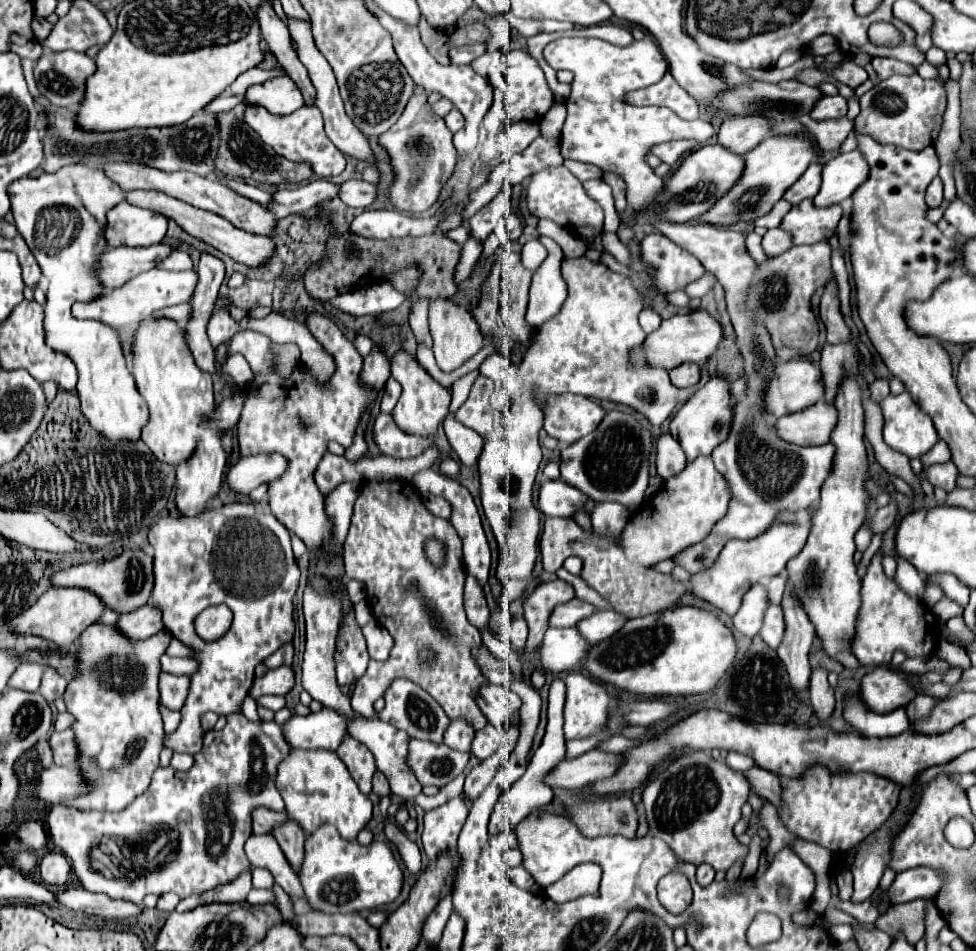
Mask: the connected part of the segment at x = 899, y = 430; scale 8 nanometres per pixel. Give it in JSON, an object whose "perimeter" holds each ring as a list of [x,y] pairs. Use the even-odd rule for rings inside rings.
{"perimeter":[[[910,393],[888,395],[882,403],[884,441],[904,455],[922,457],[938,443],[932,419],[914,403]]]}

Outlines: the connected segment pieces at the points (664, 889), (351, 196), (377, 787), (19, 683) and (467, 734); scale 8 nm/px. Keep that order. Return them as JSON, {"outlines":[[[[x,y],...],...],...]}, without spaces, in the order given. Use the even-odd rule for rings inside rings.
{"outlines":[[[[672,871],[660,879],[657,884],[657,896],[660,903],[670,913],[682,913],[692,902],[693,891],[690,883],[682,873]]],[[[348,179],[340,185],[338,197],[348,205],[348,207],[368,207],[376,199],[376,187],[368,181],[360,179]]],[[[380,771],[374,775],[374,781],[372,781],[372,793],[376,793],[378,797],[388,797],[388,795],[390,795],[388,779],[386,779],[384,773],[380,773]]],[[[24,663],[16,669],[16,673],[10,677],[10,685],[8,687],[16,687],[16,689],[28,689],[28,691],[38,691],[42,673],[46,671],[46,665],[42,663]]],[[[452,719],[444,731],[444,745],[458,749],[458,751],[470,751],[472,737],[474,737],[474,727],[470,721]]]]}

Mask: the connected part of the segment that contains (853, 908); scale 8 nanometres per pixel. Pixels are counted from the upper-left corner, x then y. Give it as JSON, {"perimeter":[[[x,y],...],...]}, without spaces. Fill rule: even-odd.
{"perimeter":[[[840,901],[840,903],[836,903],[836,907],[846,911],[846,913],[850,913],[850,915],[854,915],[862,923],[874,923],[878,919],[878,915],[880,915],[878,907],[872,901],[864,901],[860,905],[852,905],[850,901],[846,901],[846,903]]]}

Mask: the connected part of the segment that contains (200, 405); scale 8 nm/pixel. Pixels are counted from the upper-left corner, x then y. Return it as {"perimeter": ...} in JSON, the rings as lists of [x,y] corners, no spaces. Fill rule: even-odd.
{"perimeter":[[[148,317],[140,321],[132,345],[132,375],[140,395],[144,397],[150,417],[142,427],[142,441],[156,459],[180,465],[192,449],[196,449],[196,433],[200,421],[214,407],[212,377],[202,371],[186,345],[186,331],[168,317]]]}

